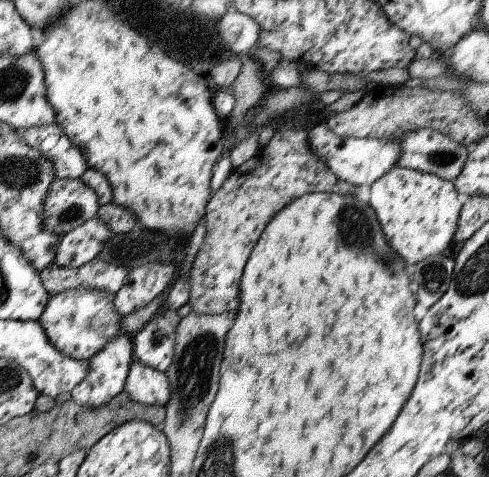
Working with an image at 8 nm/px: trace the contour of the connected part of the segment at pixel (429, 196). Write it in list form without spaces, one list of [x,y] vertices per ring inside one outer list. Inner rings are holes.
[[[397,164],[370,189],[369,205],[375,210],[385,239],[406,264],[416,265],[426,257],[445,253],[453,241],[463,203],[453,181]]]

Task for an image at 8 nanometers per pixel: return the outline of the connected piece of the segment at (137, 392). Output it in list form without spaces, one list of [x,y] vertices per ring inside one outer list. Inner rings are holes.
[[[134,360],[129,368],[125,391],[138,404],[165,407],[172,389],[166,373]]]

